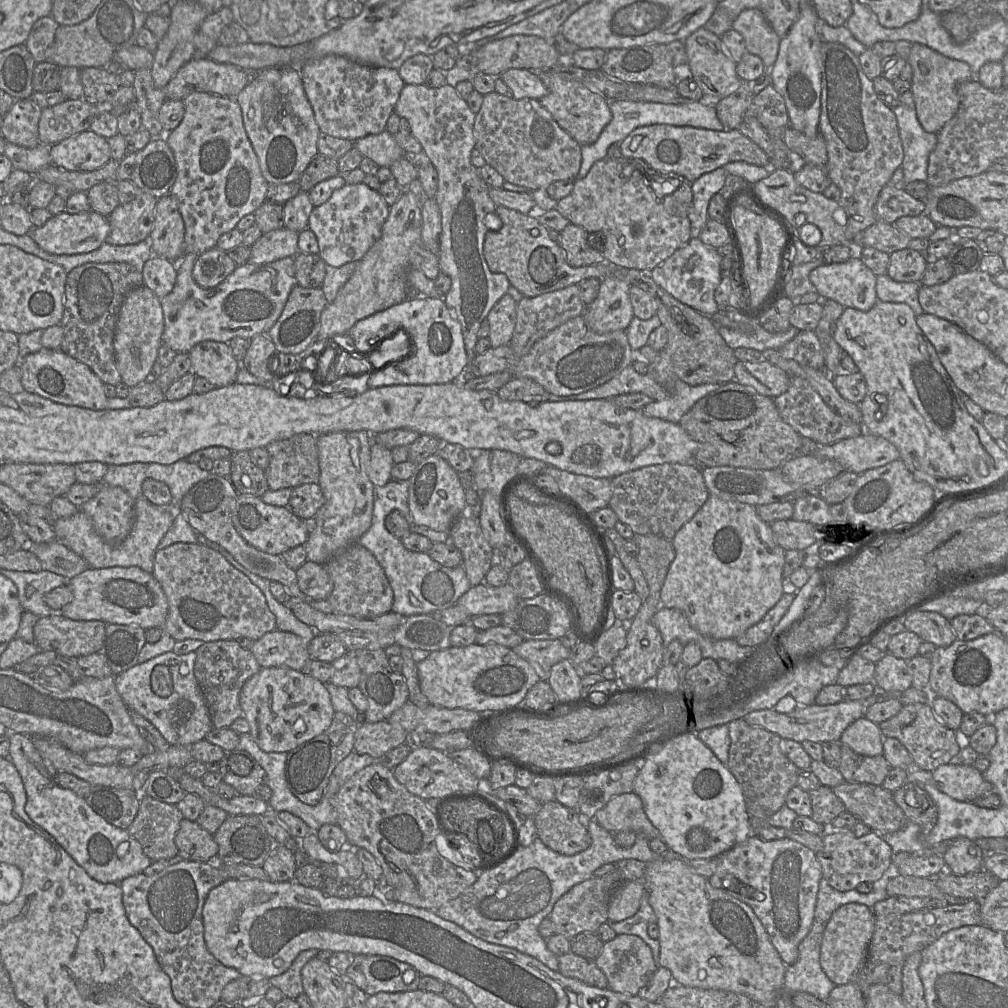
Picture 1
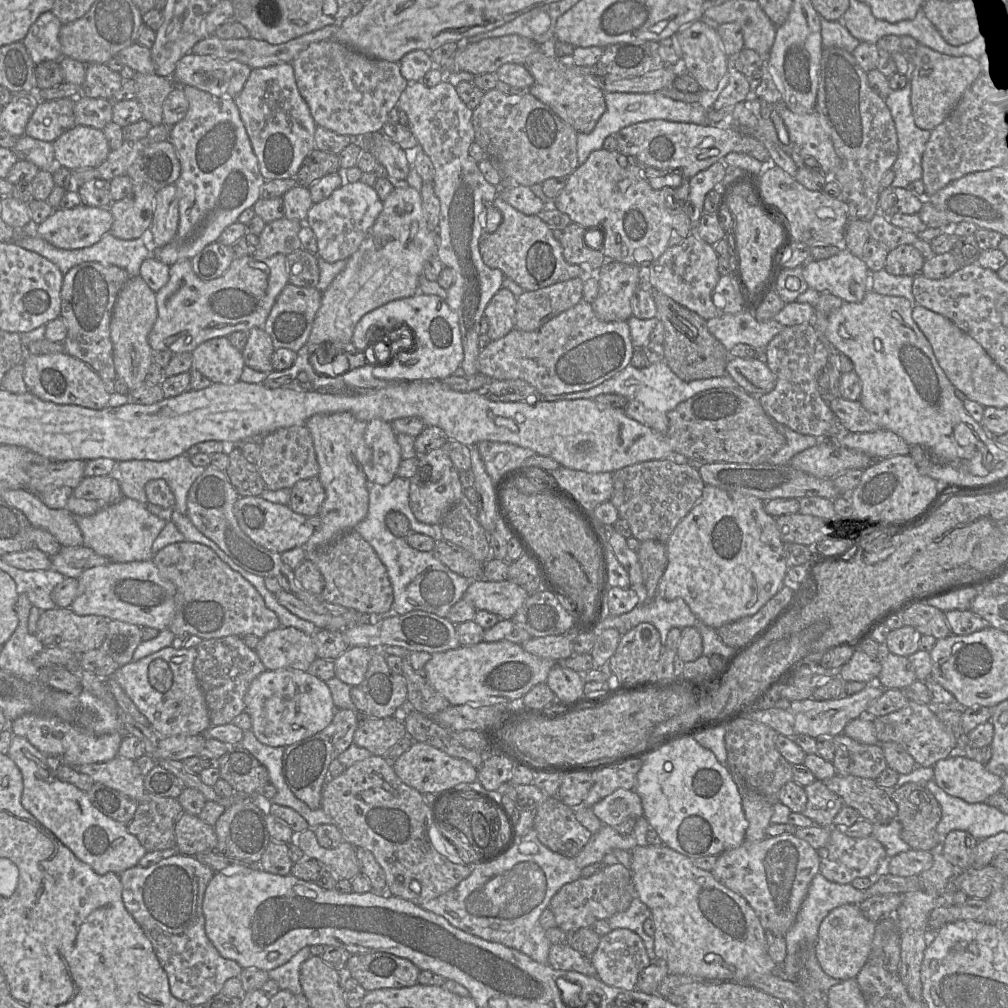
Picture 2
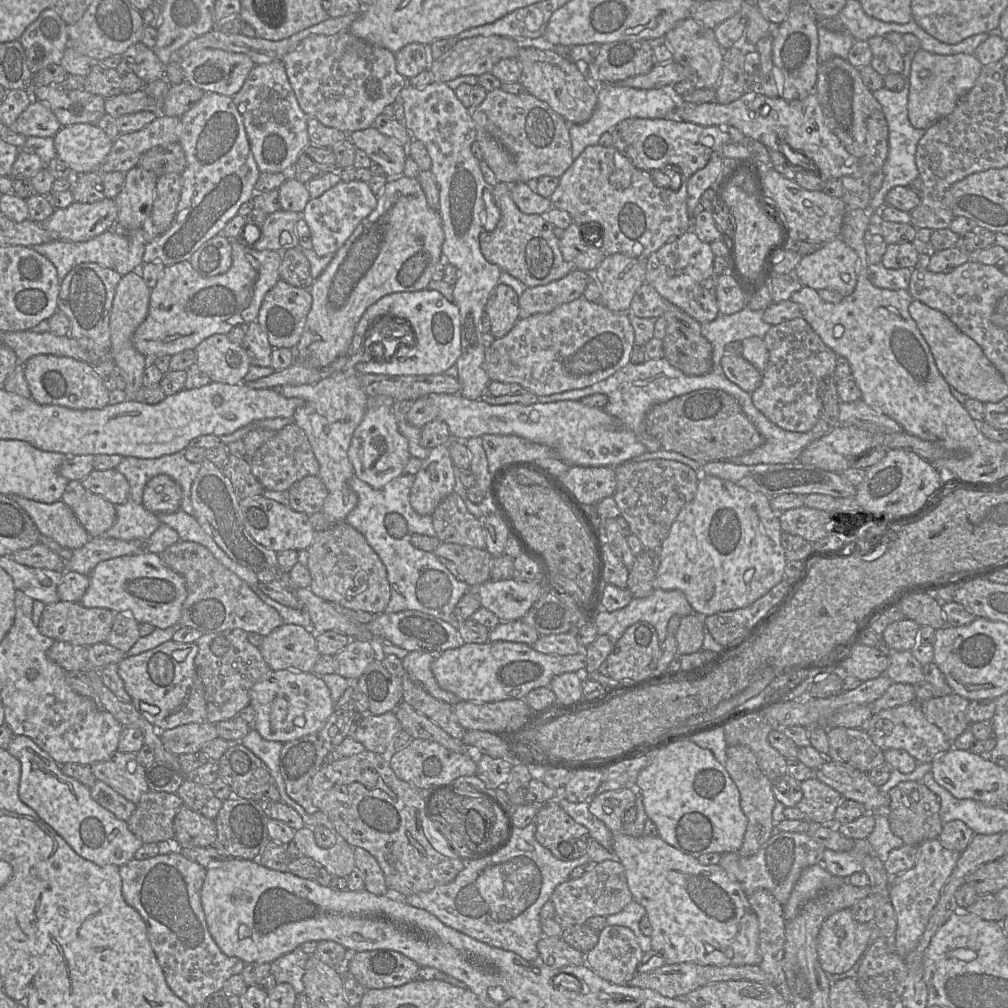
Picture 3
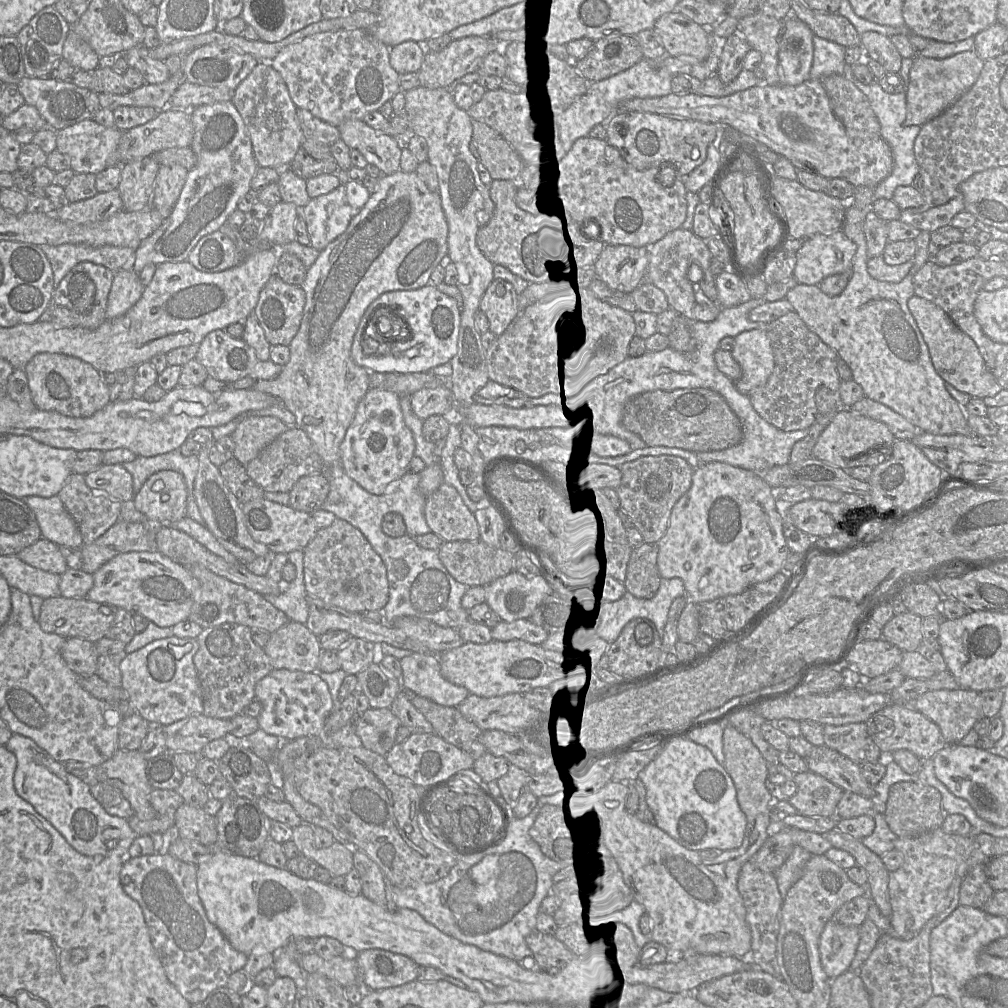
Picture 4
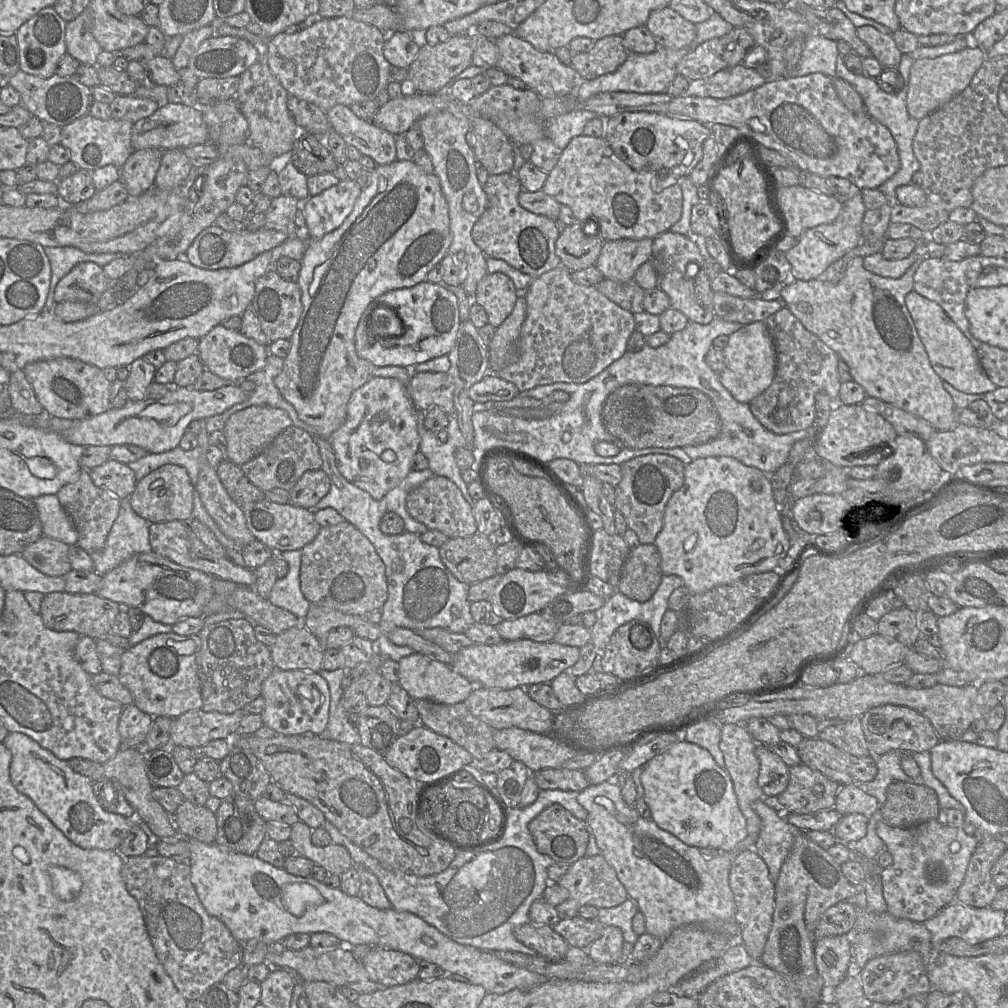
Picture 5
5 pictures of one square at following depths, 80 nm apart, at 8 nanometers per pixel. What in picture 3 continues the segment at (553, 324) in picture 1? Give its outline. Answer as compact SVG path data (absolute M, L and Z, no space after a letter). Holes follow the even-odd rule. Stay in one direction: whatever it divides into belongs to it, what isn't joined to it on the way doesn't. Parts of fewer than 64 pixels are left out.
M574 269L563 278L548 284L527 287L518 299L519 318L549 313L561 304L582 297L592 278L592 273Z

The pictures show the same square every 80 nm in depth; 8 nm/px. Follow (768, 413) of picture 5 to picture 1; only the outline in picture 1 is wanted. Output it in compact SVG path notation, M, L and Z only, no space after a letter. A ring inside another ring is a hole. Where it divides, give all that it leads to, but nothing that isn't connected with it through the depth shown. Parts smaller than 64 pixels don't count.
M811 330L799 331L778 351L784 358L803 366L822 370L825 365L823 349L815 332ZM790 377L788 390L773 400L784 422L793 427L803 438L812 439L820 446L831 445L866 432L863 424L845 419L833 411L808 381L801 377Z

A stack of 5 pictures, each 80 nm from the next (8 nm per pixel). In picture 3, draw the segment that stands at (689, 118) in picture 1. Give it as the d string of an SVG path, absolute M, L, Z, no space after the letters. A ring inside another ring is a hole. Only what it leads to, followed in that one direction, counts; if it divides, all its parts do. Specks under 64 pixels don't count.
M595 84L597 105L592 117L584 124L567 123L572 145L572 157L576 159L588 146L597 145L602 134L611 132L620 122L631 118L682 120L675 115L678 98L673 86L640 90L620 84Z

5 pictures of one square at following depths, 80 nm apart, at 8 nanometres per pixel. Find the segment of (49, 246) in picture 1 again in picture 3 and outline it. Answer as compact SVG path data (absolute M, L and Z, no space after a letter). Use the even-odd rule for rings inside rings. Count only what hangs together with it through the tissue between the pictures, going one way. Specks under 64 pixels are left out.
M105 197L93 203L74 201L66 208L55 209L53 214L43 223L43 226L52 240L84 242L116 227L117 213L117 205L114 199Z

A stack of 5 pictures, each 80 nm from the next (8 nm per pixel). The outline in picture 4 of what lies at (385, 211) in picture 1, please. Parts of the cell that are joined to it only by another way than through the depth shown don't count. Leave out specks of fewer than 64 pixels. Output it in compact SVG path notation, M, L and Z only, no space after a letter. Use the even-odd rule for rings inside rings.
M350 180L340 184L327 194L310 198L308 203L300 210L311 240L311 246L318 251L323 250L347 229L350 221L362 210L371 193L362 182Z

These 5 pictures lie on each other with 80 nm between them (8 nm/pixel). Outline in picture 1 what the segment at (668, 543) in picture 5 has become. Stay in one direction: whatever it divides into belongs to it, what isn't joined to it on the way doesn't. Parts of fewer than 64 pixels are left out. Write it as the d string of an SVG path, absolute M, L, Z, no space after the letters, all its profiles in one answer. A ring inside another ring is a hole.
M709 495L705 504L690 521L678 530L671 541L675 550L675 558L669 567L660 592L661 606L682 611L687 617L691 627L707 637L717 640L735 639L751 626L758 623L766 613L776 605L784 594L783 567L785 564L785 550L776 543L770 524L761 520L758 516L756 506L737 501L723 500L714 495Z

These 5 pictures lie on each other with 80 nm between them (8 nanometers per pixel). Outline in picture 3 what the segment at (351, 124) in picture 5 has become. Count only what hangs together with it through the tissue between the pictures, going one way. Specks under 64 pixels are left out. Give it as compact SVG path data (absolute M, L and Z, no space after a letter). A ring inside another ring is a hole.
M370 127L348 134L348 139L374 163L380 165L387 178L403 175L408 152L405 146L393 138L380 133L375 127Z

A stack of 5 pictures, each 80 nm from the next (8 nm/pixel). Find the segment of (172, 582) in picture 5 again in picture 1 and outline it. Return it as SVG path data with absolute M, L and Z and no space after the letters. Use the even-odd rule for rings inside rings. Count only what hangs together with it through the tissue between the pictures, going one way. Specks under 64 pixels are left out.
M139 567L88 568L67 583L73 599L61 610L72 620L101 620L106 624L140 626L143 629L164 626L168 614L166 595L152 573Z

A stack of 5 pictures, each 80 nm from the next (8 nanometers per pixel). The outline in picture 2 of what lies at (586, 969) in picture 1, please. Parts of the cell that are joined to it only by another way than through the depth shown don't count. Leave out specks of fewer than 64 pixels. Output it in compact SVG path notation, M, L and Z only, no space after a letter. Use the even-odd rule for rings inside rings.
M552 944L549 950L548 965L556 970L576 971L597 977L597 971L589 957L565 944Z

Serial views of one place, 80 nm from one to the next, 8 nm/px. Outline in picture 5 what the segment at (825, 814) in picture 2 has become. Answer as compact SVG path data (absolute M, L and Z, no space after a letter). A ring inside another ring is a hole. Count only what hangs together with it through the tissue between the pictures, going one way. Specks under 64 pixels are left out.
M801 763L789 768L787 788L777 796L790 813L809 814L834 808L841 785Z

